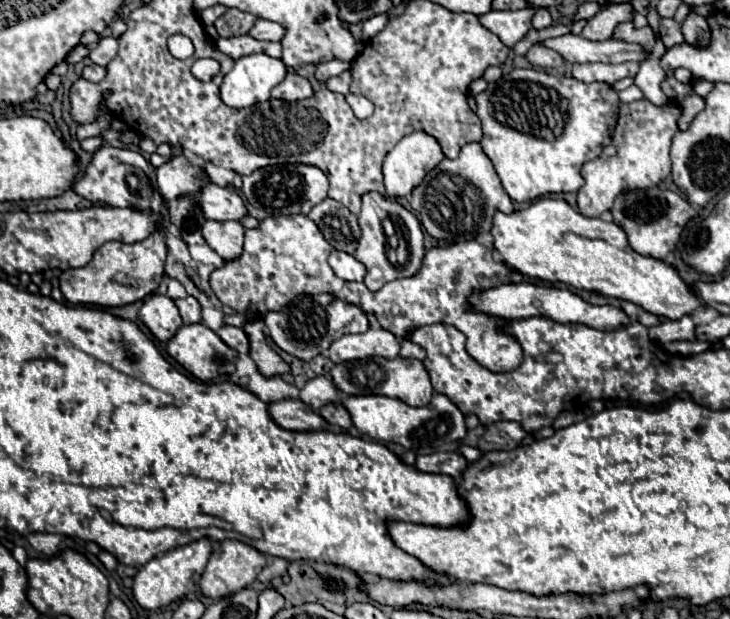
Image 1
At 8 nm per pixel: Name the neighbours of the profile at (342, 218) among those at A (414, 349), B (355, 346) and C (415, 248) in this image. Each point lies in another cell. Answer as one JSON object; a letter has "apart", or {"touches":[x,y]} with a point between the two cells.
{"A":"apart","B":"apart","C":{"touches":[361,234]}}

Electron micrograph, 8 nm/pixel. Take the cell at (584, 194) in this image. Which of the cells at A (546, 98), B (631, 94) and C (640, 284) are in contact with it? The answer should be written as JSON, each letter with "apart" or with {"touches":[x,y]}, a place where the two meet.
{"A":{"touches":[601,151]},"B":{"touches":[632,101]},"C":{"touches":[585,215]}}

